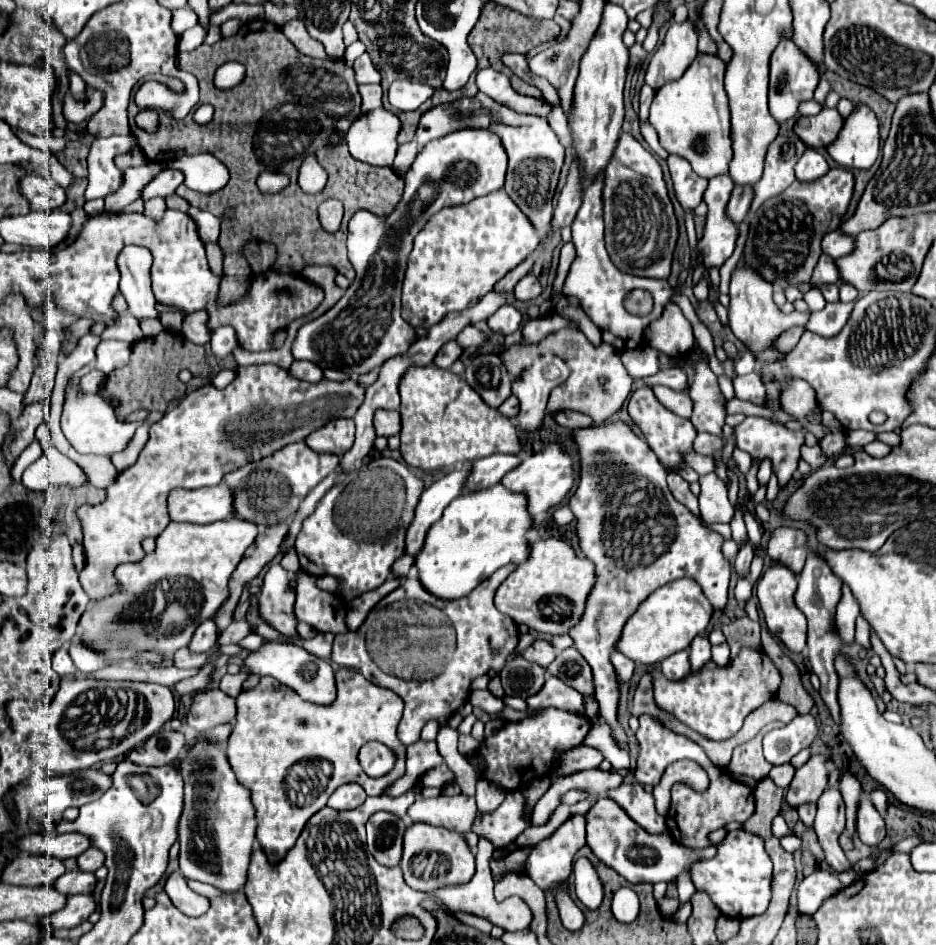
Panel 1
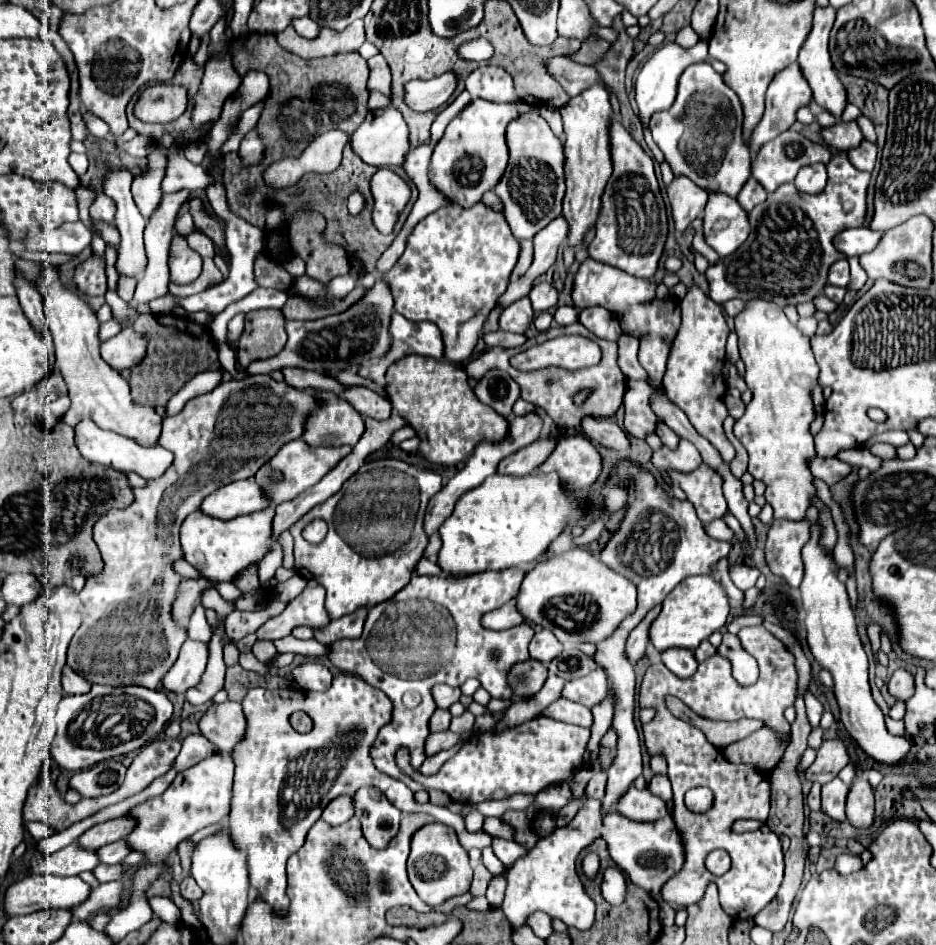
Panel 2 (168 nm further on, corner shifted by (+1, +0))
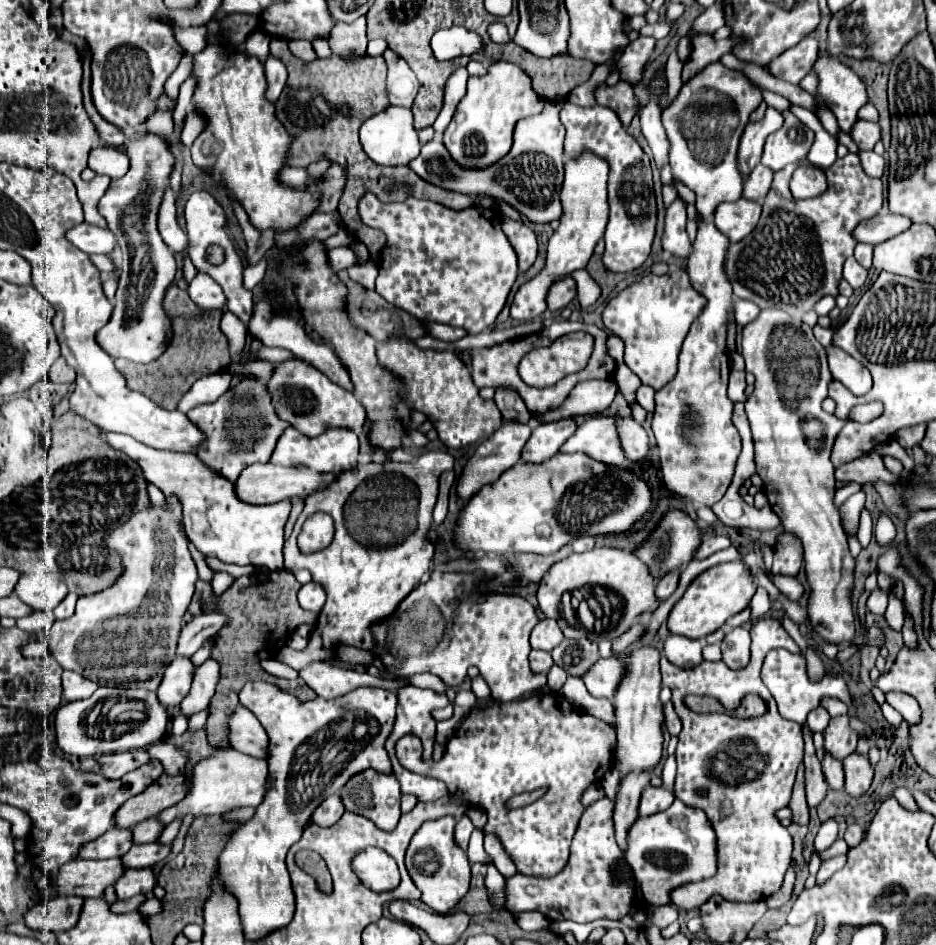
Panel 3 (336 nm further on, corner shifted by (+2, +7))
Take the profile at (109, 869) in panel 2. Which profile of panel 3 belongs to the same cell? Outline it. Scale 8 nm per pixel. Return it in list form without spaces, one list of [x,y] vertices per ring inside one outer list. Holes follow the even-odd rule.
[[[160,842],[136,844],[126,856],[122,856],[122,862],[128,868],[148,868],[160,864],[170,852],[172,852],[172,844],[160,844]]]

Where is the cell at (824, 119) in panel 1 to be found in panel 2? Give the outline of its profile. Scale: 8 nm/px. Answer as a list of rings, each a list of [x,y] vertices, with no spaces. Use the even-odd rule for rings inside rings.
[[[837,121],[835,125],[831,125],[827,129],[821,129],[819,135],[823,137],[827,147],[833,147],[837,151],[849,151],[849,149],[857,147],[863,139],[863,135],[861,135],[855,121],[851,121],[851,123]]]

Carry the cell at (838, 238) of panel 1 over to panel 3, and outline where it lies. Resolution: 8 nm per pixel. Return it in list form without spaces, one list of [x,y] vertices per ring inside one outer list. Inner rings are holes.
[[[882,212],[882,214],[862,222],[854,230],[854,238],[860,242],[868,242],[868,244],[880,244],[880,242],[886,242],[886,240],[906,232],[906,228],[910,228],[910,224],[912,224],[912,220],[908,216]]]

